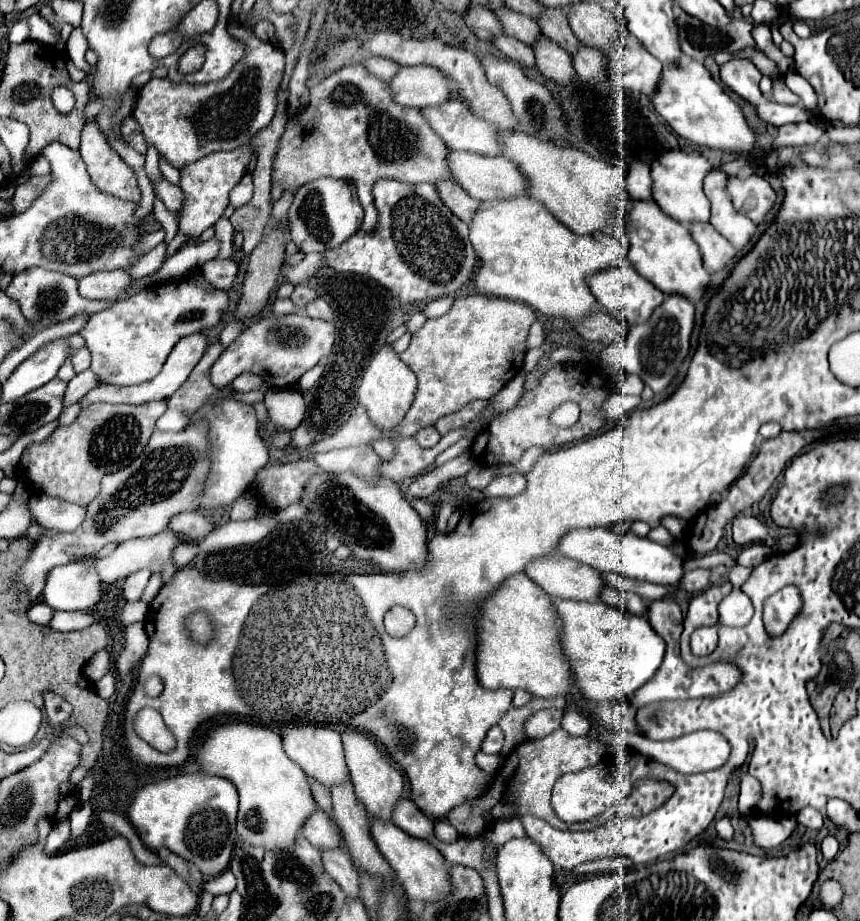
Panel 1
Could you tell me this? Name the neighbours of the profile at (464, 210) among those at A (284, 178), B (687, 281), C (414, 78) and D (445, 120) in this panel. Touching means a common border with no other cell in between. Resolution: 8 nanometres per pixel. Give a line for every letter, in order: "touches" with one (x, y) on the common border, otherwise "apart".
A: touches (442, 179)
B: apart
C: apart
D: apart

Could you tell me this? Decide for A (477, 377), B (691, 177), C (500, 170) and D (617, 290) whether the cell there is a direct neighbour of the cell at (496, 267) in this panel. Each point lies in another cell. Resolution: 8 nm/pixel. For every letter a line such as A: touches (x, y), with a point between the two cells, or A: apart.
A: touches (510, 299)
B: apart
C: touches (505, 198)
D: touches (589, 287)

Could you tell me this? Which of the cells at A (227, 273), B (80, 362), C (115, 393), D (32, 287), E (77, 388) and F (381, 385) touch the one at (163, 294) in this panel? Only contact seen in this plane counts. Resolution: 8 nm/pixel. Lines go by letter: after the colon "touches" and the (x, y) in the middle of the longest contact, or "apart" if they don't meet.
A: touches (221, 289)
B: touches (90, 355)
C: touches (161, 367)
D: touches (100, 310)
E: touches (95, 374)
F: apart

